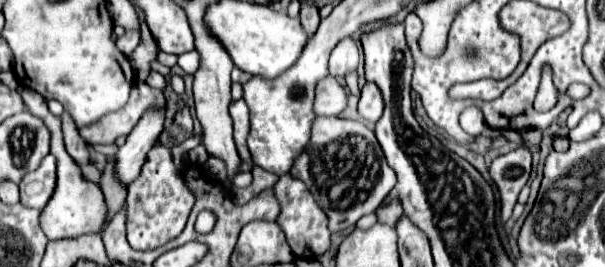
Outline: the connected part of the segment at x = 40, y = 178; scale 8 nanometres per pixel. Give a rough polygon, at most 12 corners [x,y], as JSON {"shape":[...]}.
{"shape":[[56,158],[20,182],[20,202],[42,210],[56,186]]}

